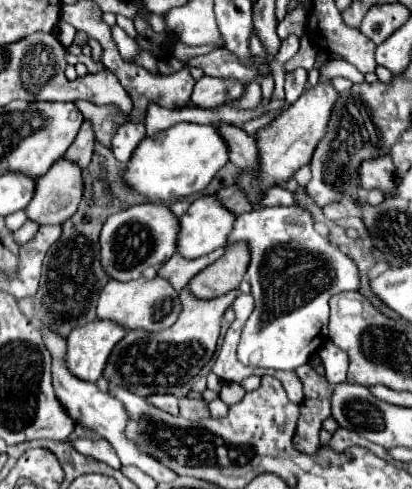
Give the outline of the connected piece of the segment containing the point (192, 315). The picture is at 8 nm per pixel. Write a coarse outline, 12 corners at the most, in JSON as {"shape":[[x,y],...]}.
{"shape":[[239,291],[199,299],[159,333],[129,331],[105,367],[141,397],[171,393],[211,361]]}

